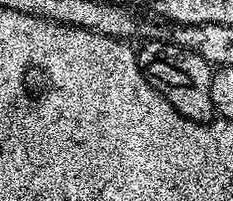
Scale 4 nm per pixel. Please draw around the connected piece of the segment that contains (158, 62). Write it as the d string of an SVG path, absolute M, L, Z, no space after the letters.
M148 40L137 49L138 65L144 74L144 78L148 78L151 86L160 94L164 94L164 98L168 98L168 102L172 102L172 106L180 114L184 114L184 118L188 118L192 122L200 122L208 124L215 119L216 113L212 106L212 66L204 58L200 58L200 54L196 54L192 50L180 47L170 40Z

